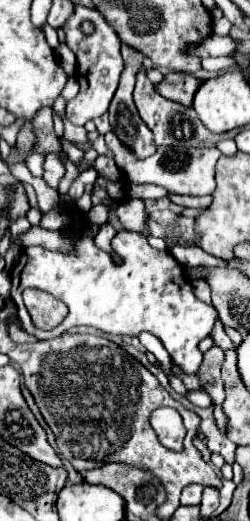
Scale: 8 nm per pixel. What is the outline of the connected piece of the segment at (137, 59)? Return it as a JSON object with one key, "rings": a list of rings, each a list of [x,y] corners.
{"rings":[[[123,45],[121,55],[125,61],[125,69],[121,73],[121,81],[115,91],[115,97],[109,105],[109,121],[119,141],[127,149],[131,149],[137,155],[137,159],[143,160],[155,153],[155,143],[153,143],[153,133],[141,121],[133,105],[131,93],[135,87],[135,75],[141,69],[145,57],[127,45]]]}

